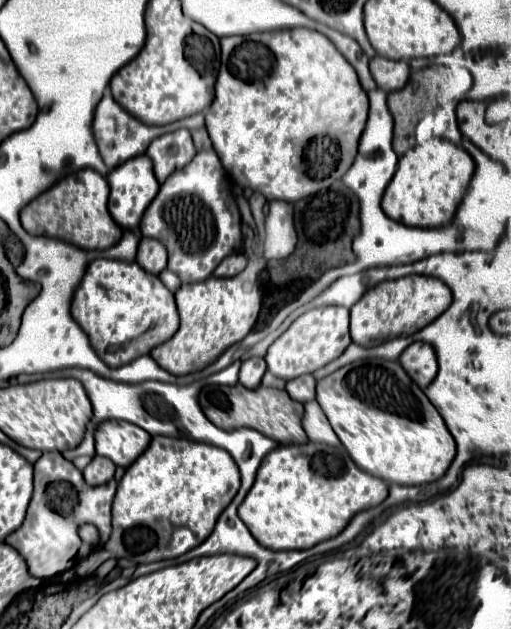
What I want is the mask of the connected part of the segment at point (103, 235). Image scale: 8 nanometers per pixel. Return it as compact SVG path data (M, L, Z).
M83 169L77 171L75 175L61 179L43 195L35 197L21 211L21 225L31 235L55 237L81 249L107 249L115 245L123 235L123 229L111 219L107 211L107 199L109 199L107 179L95 169Z

